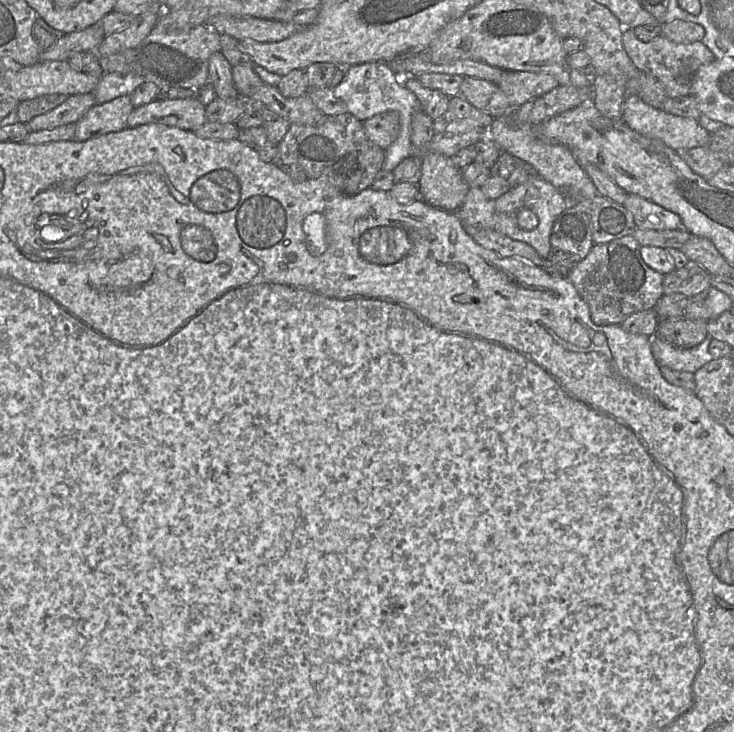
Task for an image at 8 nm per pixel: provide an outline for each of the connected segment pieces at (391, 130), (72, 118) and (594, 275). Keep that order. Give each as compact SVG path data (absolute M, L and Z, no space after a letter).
M387 111L363 121L363 126L368 138L385 150L398 136L400 119L396 111Z
M92 93L69 96L60 106L33 118L26 126L30 132L38 132L76 123L94 105L96 100Z
M633 235L624 236L606 244L594 244L585 258L571 270L568 279L587 303L594 324L599 326L621 324L633 313L653 309L663 295L664 275L645 264L640 255L640 247Z

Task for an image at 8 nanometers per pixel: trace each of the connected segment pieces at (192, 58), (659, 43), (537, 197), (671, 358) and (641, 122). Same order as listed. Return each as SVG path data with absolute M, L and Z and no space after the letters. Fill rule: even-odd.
M197 25L178 33L158 32L155 26L152 32L137 46L114 55L99 57L104 73L135 73L145 81L154 82L159 87L192 88L199 90L208 83L209 58L212 53L221 51L220 34L207 25Z
M624 28L622 33L622 45L625 52L640 72L654 77L663 85L669 98L689 96L695 73L699 68L716 59L702 42L682 44L673 42L664 36L650 42L642 42L636 38L632 29Z
M531 173L531 176L526 182L511 188L508 192L495 199L493 229L511 239L529 244L537 251L540 257L545 259L553 251L550 244L553 225L558 216L568 207L568 203L557 188L536 173ZM523 207L531 209L538 217L538 226L533 230L524 230L517 223L517 211Z
M707 333L700 344L692 348L679 348L654 335L651 339L651 348L659 366L695 373L712 360L708 347L713 339L712 335Z
M626 95L622 104L622 121L642 136L662 141L676 152L691 148L708 147L711 133L703 128L698 120L668 114L645 104L636 95Z

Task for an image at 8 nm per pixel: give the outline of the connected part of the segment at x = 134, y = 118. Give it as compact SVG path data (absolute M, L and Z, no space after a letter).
M156 99L130 113L127 128L144 124L160 123L183 130L195 131L207 122L206 107L193 99Z

